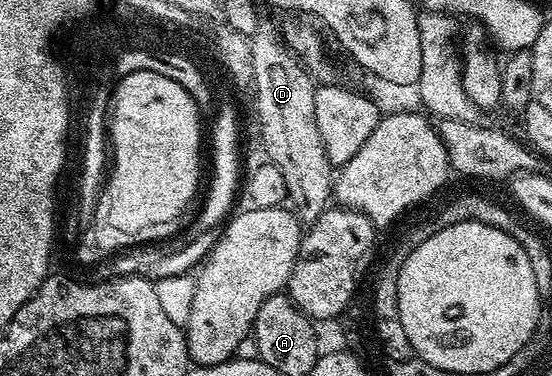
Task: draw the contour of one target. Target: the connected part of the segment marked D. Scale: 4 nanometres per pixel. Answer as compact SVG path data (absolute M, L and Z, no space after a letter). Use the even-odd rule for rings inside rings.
M259 19L256 30L249 37L252 56L252 88L256 90L256 116L258 130L266 152L265 157L280 170L286 182L287 197L291 200L291 207L295 210L299 221L306 226L315 224L329 207L333 195L334 170L330 159L327 158L323 144L320 142L320 132L316 125L315 90L316 82L312 75L299 62L297 56L290 51L281 40L279 25Z

